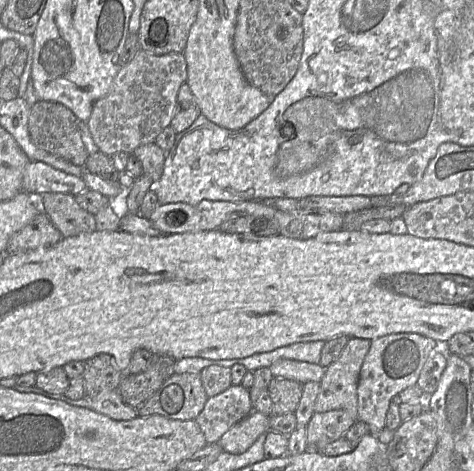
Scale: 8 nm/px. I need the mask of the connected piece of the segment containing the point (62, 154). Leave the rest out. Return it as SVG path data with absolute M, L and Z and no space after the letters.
M37 101L31 107L28 119L28 130L33 144L67 162L83 167L89 153L81 137L81 121L64 105L53 101Z

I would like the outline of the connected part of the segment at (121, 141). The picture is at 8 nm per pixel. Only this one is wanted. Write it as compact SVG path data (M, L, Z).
M142 49L120 68L106 96L95 102L86 122L99 151L109 156L118 152L131 154L137 147L155 142L159 133L170 125L177 104L181 85L187 82L188 71L184 53L154 55Z

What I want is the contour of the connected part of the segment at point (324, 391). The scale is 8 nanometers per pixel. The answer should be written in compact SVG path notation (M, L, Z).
M351 338L348 341L337 360L325 370L314 405L315 412L341 409L357 420L358 381L370 346L370 339Z

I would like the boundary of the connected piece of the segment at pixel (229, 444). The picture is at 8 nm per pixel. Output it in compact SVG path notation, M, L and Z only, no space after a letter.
M252 411L247 417L234 424L219 440L223 451L231 454L246 452L262 435L269 431L270 415Z

